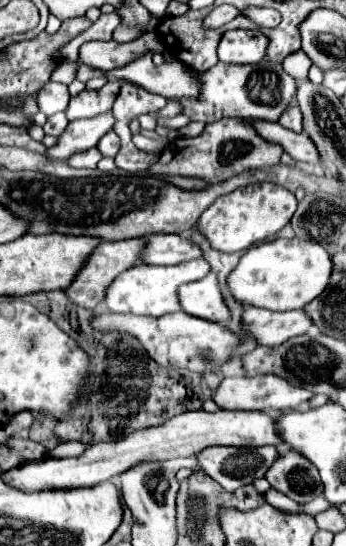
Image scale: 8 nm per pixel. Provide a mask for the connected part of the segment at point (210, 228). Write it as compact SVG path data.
M263 182L255 186L237 188L231 194L217 198L203 212L199 220L199 228L207 234L213 248L221 252L239 252L277 234L285 224L289 224L295 208L297 208L297 200L293 192L289 192L279 184Z

